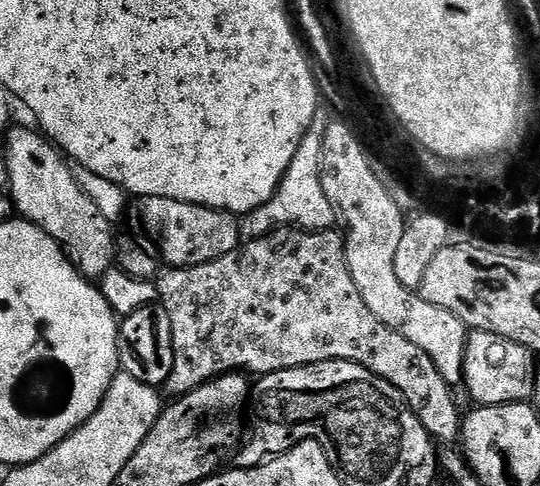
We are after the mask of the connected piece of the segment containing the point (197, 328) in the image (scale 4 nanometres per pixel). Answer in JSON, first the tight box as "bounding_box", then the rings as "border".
{"bounding_box":[156,229,463,444],"border":[[[279,229],[259,239],[243,242],[232,253],[224,253],[224,257],[216,257],[216,261],[204,265],[163,266],[156,276],[157,302],[168,313],[174,346],[172,371],[168,374],[164,391],[170,397],[177,397],[187,395],[193,387],[219,375],[249,373],[261,377],[271,375],[273,371],[287,371],[290,367],[343,359],[359,363],[395,387],[431,439],[439,444],[457,444],[462,434],[463,416],[458,415],[454,395],[450,392],[453,391],[451,384],[440,377],[440,369],[432,365],[432,357],[428,357],[424,349],[416,349],[408,337],[400,337],[400,333],[388,329],[388,325],[384,325],[384,321],[364,305],[356,281],[352,281],[352,273],[348,273],[343,240],[334,234],[333,230]]]}

